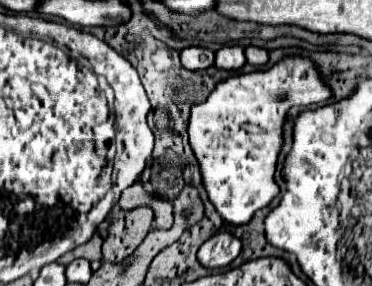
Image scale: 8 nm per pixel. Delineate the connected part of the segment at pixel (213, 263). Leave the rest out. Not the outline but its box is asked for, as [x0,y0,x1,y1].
[198,231,242,269]

